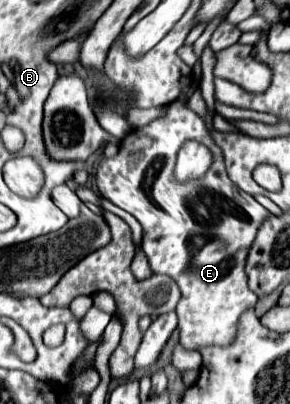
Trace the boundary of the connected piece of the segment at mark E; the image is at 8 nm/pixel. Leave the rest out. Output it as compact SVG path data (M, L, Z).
M173 102L169 104L167 114L155 118L147 126L131 128L131 132L121 140L119 152L113 158L101 158L99 168L95 172L95 180L97 180L97 190L105 200L113 202L115 206L135 216L143 226L141 246L149 258L153 272L167 274L179 284L181 298L177 304L177 316L179 316L181 344L187 350L199 350L201 346L211 346L211 344L217 346L231 344L237 332L239 316L247 308L255 306L257 296L247 286L245 260L251 242L261 222L269 216L269 212L253 196L231 184L223 166L211 166L207 170L207 176L203 176L203 180L193 180L191 184L181 184L181 188L173 188L173 164L179 148L187 140L199 140L199 144L207 144L211 152L221 154L221 150L211 140L205 122L195 112L191 112L183 102Z

